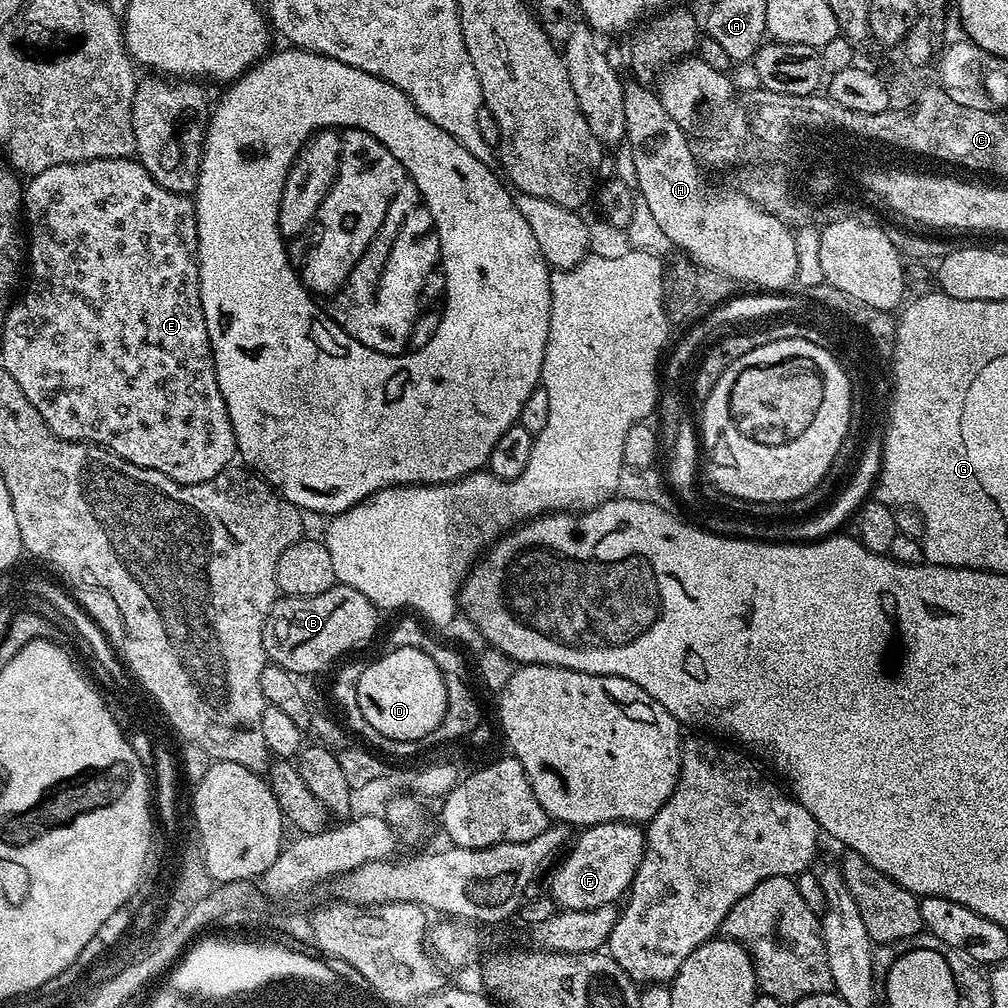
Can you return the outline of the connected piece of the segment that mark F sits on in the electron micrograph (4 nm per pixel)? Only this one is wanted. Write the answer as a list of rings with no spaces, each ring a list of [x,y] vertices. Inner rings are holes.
[[[625,820],[593,824],[591,828],[583,829],[576,845],[567,849],[568,857],[552,876],[550,895],[553,901],[561,909],[570,910],[615,905],[632,887],[632,879],[644,857],[644,833],[641,825],[627,824]]]

